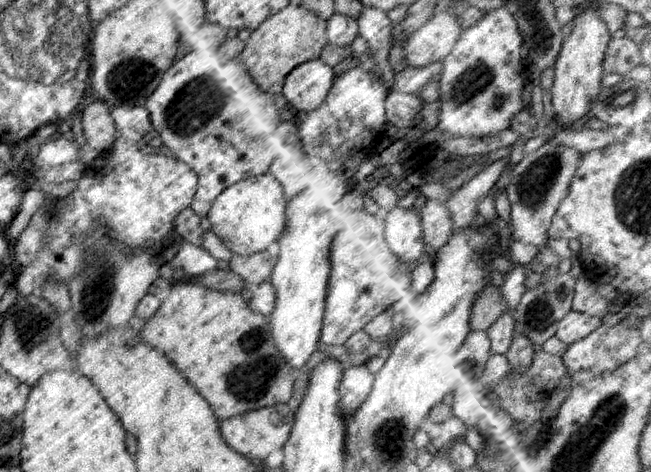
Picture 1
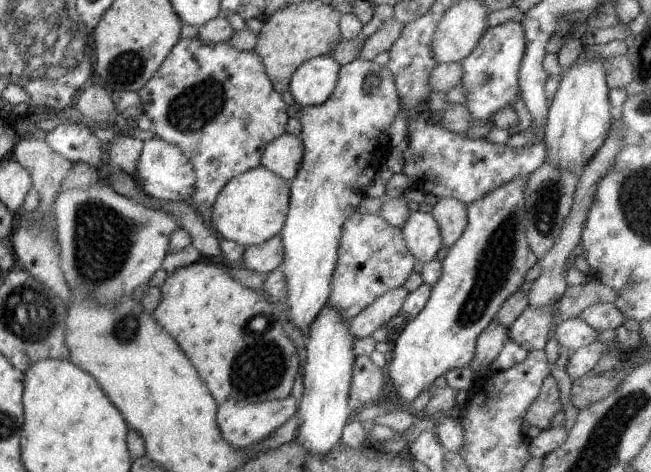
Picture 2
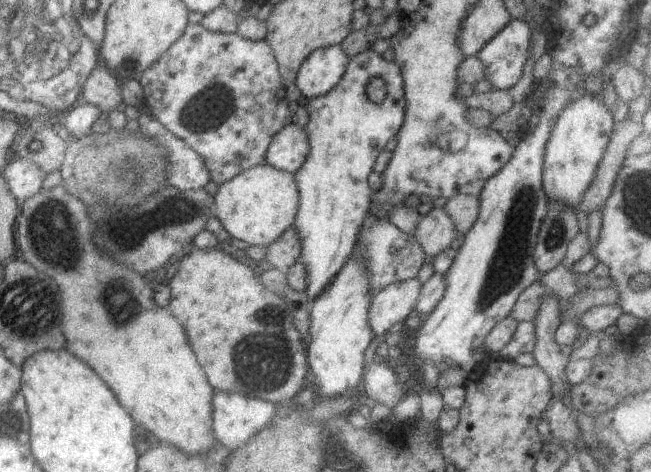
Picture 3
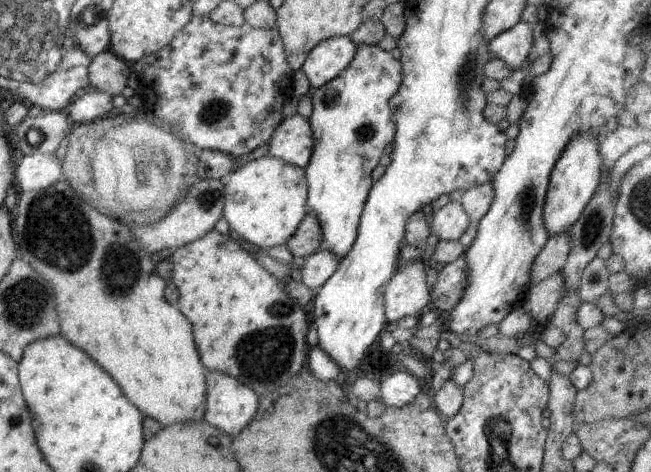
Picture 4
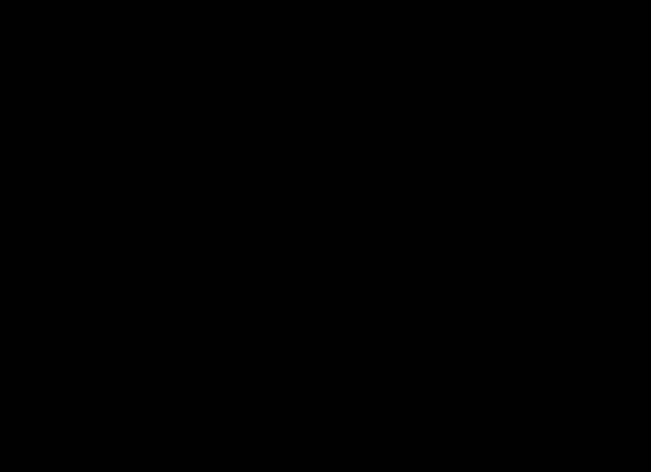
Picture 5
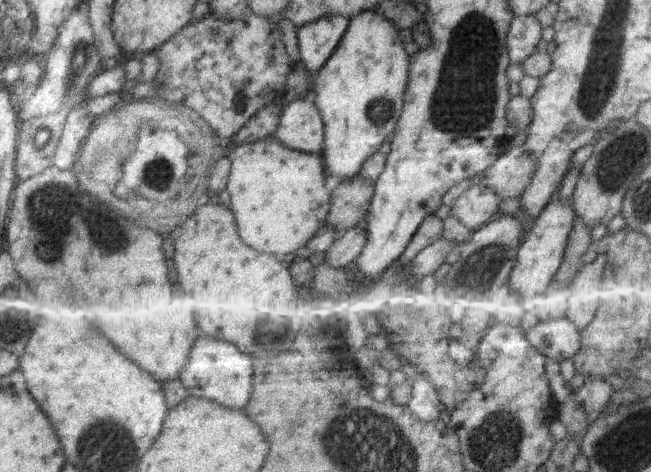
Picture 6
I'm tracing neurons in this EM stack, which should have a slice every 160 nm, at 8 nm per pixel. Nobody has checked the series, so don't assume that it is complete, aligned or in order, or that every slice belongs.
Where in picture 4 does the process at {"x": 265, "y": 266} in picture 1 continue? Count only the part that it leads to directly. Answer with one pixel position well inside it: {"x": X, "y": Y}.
{"x": 307, "y": 240}

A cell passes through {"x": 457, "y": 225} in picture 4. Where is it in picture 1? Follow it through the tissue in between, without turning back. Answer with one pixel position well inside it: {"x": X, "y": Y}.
{"x": 402, "y": 228}

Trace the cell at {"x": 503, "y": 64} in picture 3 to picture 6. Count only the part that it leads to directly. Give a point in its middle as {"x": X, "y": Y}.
{"x": 525, "y": 32}

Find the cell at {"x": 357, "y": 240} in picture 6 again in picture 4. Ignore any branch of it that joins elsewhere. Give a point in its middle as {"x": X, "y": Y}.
{"x": 320, "y": 265}

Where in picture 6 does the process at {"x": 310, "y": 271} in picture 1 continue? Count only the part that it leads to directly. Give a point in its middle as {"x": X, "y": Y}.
{"x": 359, "y": 91}

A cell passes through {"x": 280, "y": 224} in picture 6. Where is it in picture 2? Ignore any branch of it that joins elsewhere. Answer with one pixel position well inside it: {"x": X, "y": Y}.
{"x": 252, "y": 207}

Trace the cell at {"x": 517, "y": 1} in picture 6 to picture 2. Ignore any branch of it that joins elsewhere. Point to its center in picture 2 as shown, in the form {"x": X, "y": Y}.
{"x": 457, "y": 34}

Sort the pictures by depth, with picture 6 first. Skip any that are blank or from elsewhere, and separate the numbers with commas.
6, 4, 3, 2, 1

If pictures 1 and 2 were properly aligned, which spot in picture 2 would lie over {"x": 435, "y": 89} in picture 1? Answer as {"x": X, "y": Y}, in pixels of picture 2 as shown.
{"x": 440, "y": 95}

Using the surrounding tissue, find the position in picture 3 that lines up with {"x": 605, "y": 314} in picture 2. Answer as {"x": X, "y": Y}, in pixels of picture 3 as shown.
{"x": 605, "y": 314}

